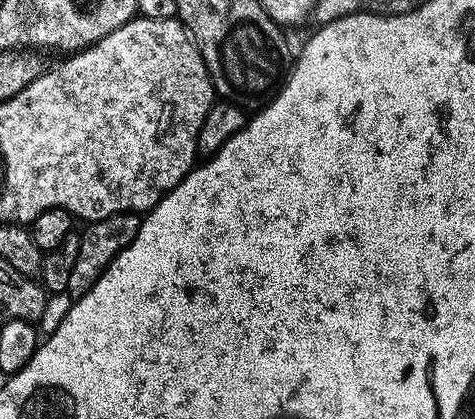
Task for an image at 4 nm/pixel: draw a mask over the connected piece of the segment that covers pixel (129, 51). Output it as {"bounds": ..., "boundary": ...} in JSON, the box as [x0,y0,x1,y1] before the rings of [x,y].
{"bounds":[22,17,214,225],"boundary":[[[133,17],[126,23],[114,28],[113,31],[97,39],[95,43],[77,50],[62,58],[57,67],[49,66],[34,81],[30,81],[30,89],[22,93],[22,103],[26,119],[30,121],[42,121],[42,151],[36,151],[32,155],[32,163],[26,167],[40,167],[40,183],[36,185],[34,195],[24,191],[26,205],[22,209],[24,225],[31,225],[34,217],[46,209],[66,209],[77,220],[84,219],[88,223],[96,223],[111,215],[121,213],[147,213],[158,205],[158,201],[170,189],[177,187],[188,176],[198,159],[196,142],[198,141],[198,129],[202,129],[202,121],[206,121],[206,113],[212,108],[214,92],[212,90],[212,78],[208,76],[208,70],[204,64],[204,58],[196,43],[192,40],[188,30],[180,22],[179,18],[145,19]]]}

